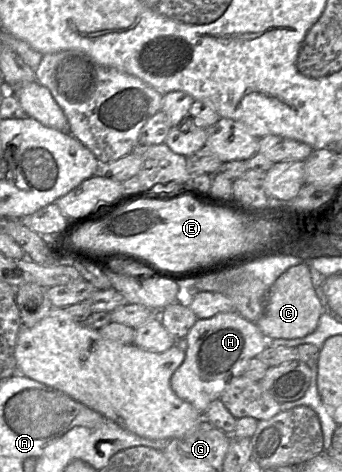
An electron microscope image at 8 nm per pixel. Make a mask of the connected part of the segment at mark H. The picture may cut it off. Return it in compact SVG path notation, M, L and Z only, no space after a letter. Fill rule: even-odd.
M235 311L197 319L185 336L185 357L173 372L170 386L179 398L203 414L209 404L221 396L229 381L244 372L248 361L269 345L269 339L274 338L264 336L255 322Z

